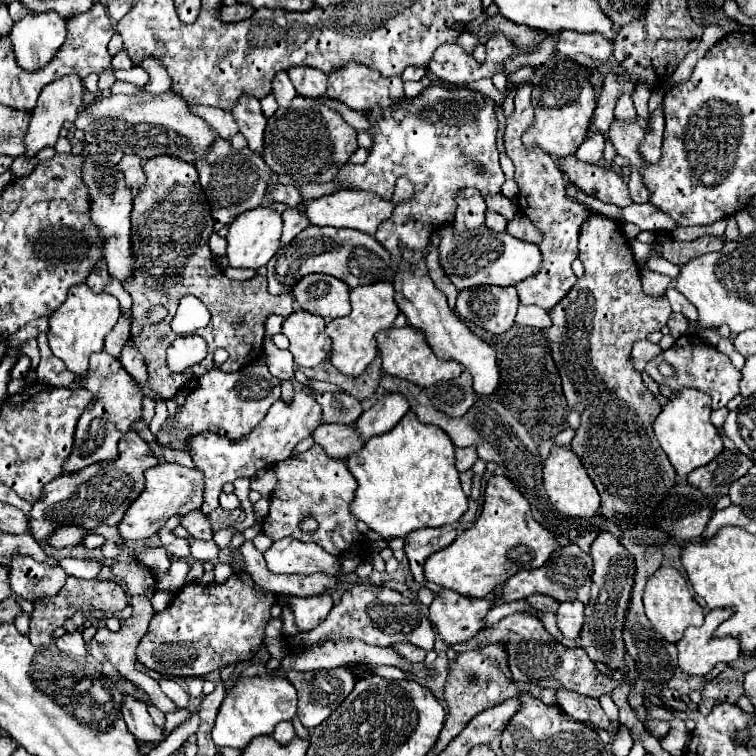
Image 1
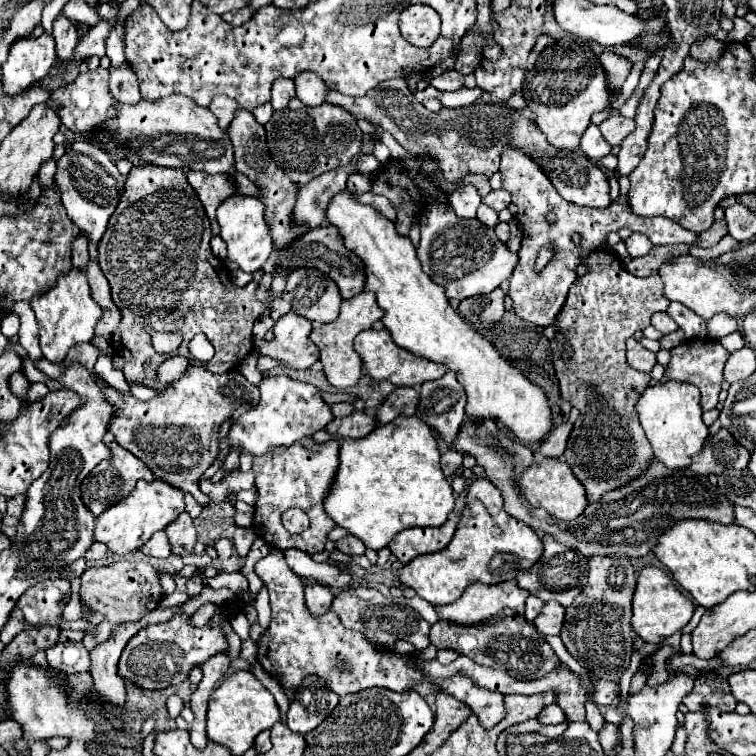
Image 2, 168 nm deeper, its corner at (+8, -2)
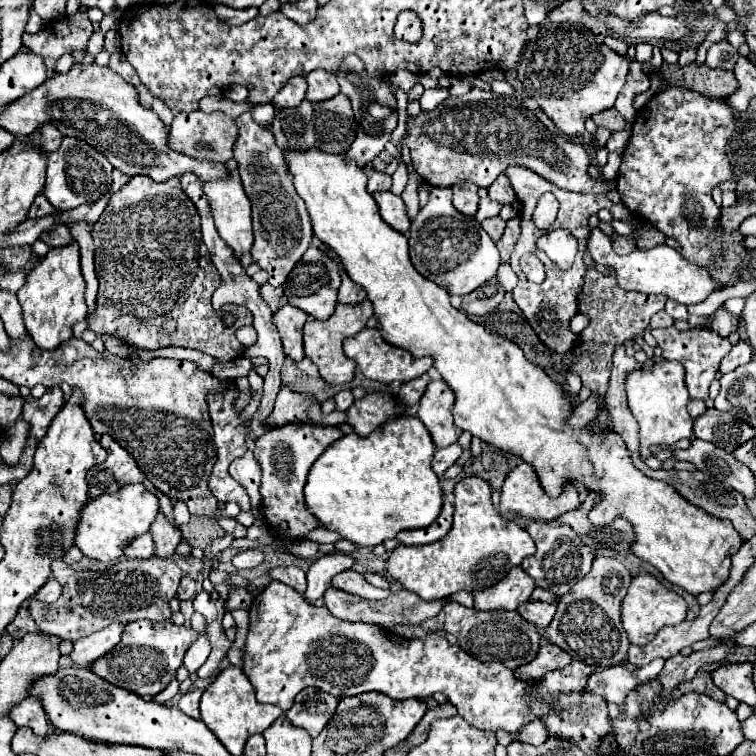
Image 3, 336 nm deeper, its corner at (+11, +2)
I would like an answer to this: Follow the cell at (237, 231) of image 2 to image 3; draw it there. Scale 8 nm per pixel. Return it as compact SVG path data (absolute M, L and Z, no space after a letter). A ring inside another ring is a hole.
M234 172L230 174L230 178L226 178L224 182L206 182L204 184L204 192L214 216L214 224L216 230L220 234L220 238L226 242L226 246L230 250L234 250L234 254L246 254L252 250L254 244L254 234L252 234L252 208L250 208L250 200L242 188L240 176Z

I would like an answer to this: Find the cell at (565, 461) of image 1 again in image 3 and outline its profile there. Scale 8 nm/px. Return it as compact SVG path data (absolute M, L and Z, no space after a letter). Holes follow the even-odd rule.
M522 462L520 466L510 470L510 474L506 476L506 480L502 484L502 492L500 492L500 514L504 514L504 516L506 516L506 512L514 512L514 514L520 514L520 516L526 516L526 518L550 522L550 520L556 520L558 516L562 516L570 510L576 510L578 506L580 506L580 498L578 498L578 492L572 484L566 484L560 496L550 498L544 492L544 488L540 486L536 470L528 462Z

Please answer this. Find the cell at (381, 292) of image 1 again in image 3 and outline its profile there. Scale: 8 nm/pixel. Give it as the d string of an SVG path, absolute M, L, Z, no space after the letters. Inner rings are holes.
M364 300L360 304L348 306L348 304L338 304L336 312L328 318L328 320L314 320L308 318L308 322L304 324L304 352L306 356L318 366L320 376L330 384L330 386L338 386L338 384L348 384L354 378L354 370L356 370L356 362L352 358L348 358L342 350L342 342L348 336L358 334L368 318L372 316L372 304L370 300Z

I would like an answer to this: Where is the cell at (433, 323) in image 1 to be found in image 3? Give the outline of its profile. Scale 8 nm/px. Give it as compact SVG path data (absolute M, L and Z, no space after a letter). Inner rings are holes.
M288 150L286 162L294 178L294 188L306 202L316 238L340 256L348 276L366 290L368 300L374 306L374 316L378 320L378 330L382 338L392 346L412 352L414 356L434 358L434 368L456 394L456 404L452 412L454 422L460 430L468 430L472 436L482 438L484 442L500 448L502 452L522 456L524 462L536 468L542 488L552 498L556 498L562 492L562 486L566 482L580 482L590 490L600 490L604 498L600 498L592 508L592 524L604 526L610 524L614 518L624 518L632 522L636 532L632 552L638 558L650 562L654 568L658 568L670 584L680 586L686 592L698 596L702 592L716 592L728 580L730 560L744 544L742 536L736 532L732 522L710 516L698 506L686 502L666 482L648 478L644 472L640 472L632 464L630 452L616 432L610 432L602 442L602 436L592 436L588 428L572 430L564 426L564 420L572 414L572 404L568 394L564 394L562 386L556 384L542 368L528 362L520 346L516 346L504 336L486 332L484 326L472 322L464 312L456 310L450 304L450 294L442 286L418 274L408 256L408 238L382 220L374 198L366 190L366 176L362 168L356 166L356 162L348 162L344 156L324 154L320 150Z

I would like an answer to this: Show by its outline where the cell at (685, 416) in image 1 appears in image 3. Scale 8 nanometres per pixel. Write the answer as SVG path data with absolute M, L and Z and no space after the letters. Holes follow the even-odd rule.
M668 362L654 364L652 370L634 370L626 378L626 392L628 392L628 406L634 414L638 426L640 426L640 452L644 462L658 470L662 468L662 460L654 456L650 450L652 446L674 446L678 440L692 438L692 426L694 418L688 414L688 388L684 384L684 366L680 362Z

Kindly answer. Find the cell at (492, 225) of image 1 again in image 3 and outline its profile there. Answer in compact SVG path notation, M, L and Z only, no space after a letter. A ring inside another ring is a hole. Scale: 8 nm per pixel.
M486 196L486 198L480 200L480 206L478 206L478 212L476 212L476 218L482 222L482 220L486 220L486 218L498 216L500 208L502 208L502 206L500 206L498 202L494 202L494 200L490 200L490 198Z

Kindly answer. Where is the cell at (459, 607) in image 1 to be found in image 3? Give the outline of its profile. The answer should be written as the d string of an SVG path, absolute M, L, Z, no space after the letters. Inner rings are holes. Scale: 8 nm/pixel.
M520 566L512 568L504 580L498 584L486 588L486 590L472 590L470 594L474 596L474 608L478 610L516 610L520 604L524 604L536 584Z

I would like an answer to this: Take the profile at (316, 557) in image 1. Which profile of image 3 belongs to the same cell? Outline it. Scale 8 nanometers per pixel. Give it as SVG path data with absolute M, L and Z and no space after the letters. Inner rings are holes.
M344 570L340 574L336 574L332 578L332 586L350 594L360 594L362 598L372 598L372 600L380 600L386 598L390 592L388 590L380 590L372 584L366 582L366 578L354 570Z

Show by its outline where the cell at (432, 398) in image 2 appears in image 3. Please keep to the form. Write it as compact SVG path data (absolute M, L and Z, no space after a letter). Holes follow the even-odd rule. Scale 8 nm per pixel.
M436 378L436 380L430 380L418 404L418 418L428 428L436 448L454 444L462 434L462 430L456 428L452 418L454 402L456 402L456 396L452 394L452 388L442 378Z

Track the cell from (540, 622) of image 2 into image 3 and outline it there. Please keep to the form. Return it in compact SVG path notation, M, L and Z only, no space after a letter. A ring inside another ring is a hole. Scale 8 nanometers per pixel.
M524 602L524 604L520 604L518 612L524 620L534 624L538 630L544 630L544 626L548 626L556 614L556 604L552 604L552 602Z

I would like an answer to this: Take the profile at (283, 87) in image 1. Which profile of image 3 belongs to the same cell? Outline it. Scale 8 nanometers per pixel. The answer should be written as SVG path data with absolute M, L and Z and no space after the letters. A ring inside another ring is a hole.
M292 76L282 88L280 92L274 96L272 104L276 108L294 108L304 100L306 94L306 82L302 76Z

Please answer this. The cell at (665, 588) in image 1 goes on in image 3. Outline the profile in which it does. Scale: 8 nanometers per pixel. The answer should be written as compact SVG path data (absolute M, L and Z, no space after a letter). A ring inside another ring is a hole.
M640 572L632 578L632 584L628 588L628 594L622 600L622 624L628 632L628 638L636 646L646 646L654 640L654 634L664 626L680 624L686 618L686 600L678 596L676 592L668 590L656 576L648 572Z

